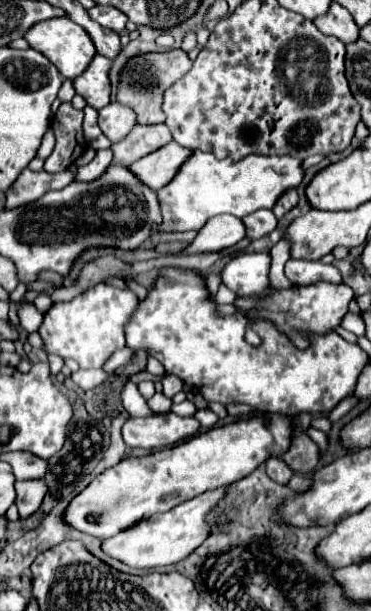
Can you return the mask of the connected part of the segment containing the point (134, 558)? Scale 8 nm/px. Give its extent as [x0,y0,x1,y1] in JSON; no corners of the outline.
[102,488,228,568]

